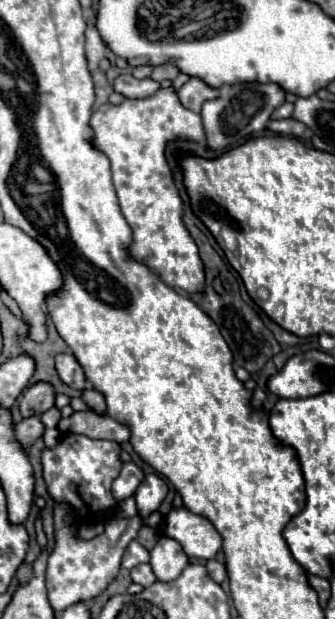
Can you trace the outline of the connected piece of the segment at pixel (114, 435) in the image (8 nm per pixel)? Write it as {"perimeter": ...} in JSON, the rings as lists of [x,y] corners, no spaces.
{"perimeter":[[[78,411],[72,413],[68,419],[60,419],[58,429],[64,433],[86,435],[90,439],[108,439],[108,441],[128,441],[130,429],[108,415],[98,415],[94,411]]]}

